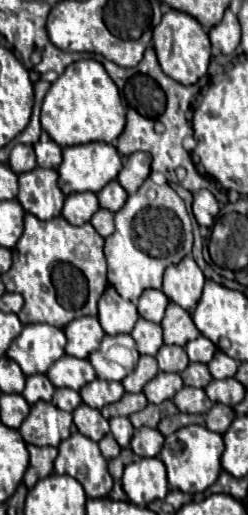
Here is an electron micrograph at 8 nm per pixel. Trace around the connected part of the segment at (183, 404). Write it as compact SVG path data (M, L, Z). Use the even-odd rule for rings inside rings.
M183 386L175 394L173 402L181 412L197 412L197 414L205 414L213 406L213 402L205 396L205 390L193 386Z

